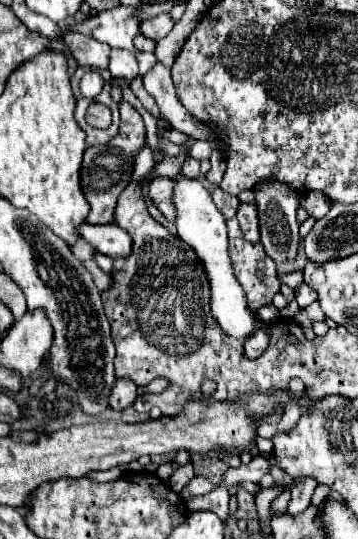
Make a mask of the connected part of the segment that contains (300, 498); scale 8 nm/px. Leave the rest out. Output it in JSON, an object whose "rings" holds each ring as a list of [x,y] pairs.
{"rings":[[[301,476],[295,479],[290,488],[289,514],[301,514],[311,504],[311,496],[313,496],[315,488],[317,488],[317,480],[315,478]]]}

